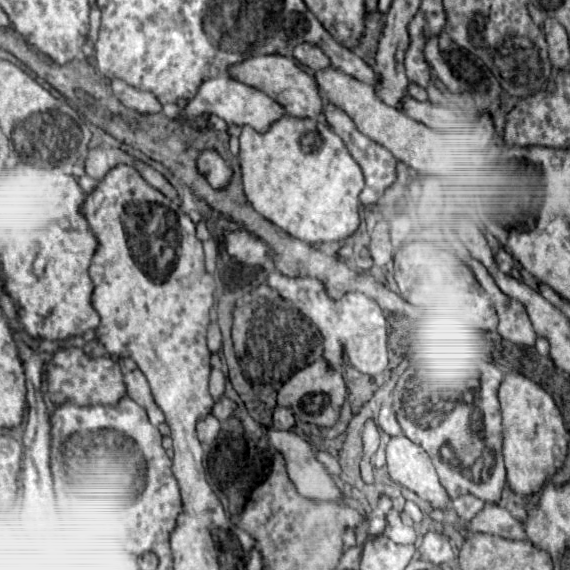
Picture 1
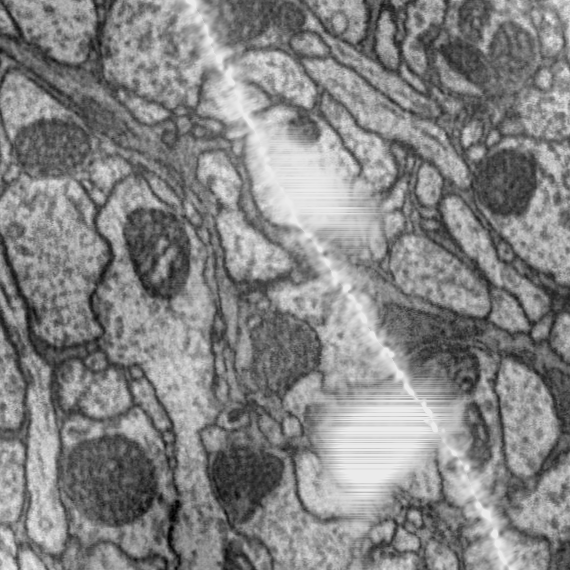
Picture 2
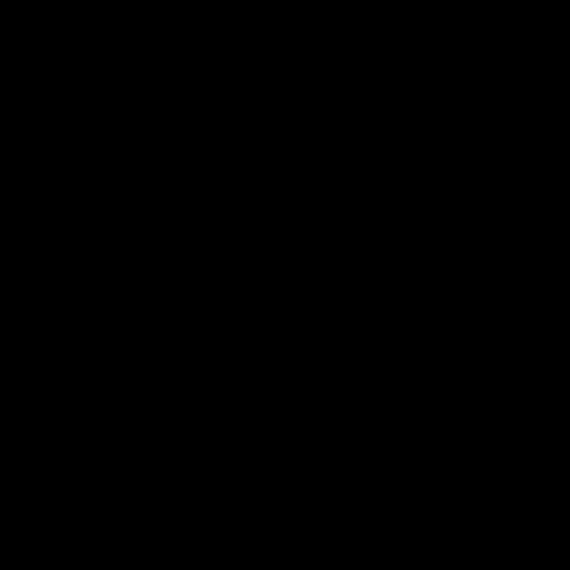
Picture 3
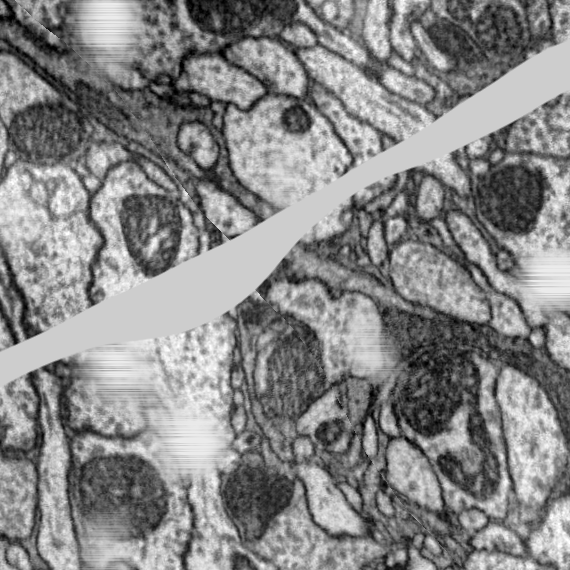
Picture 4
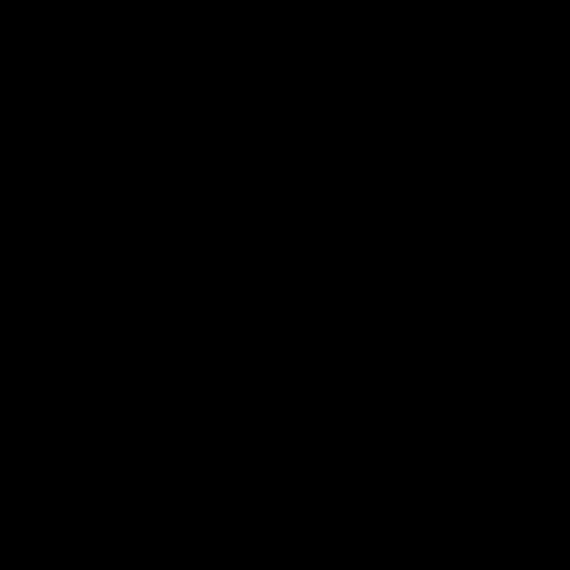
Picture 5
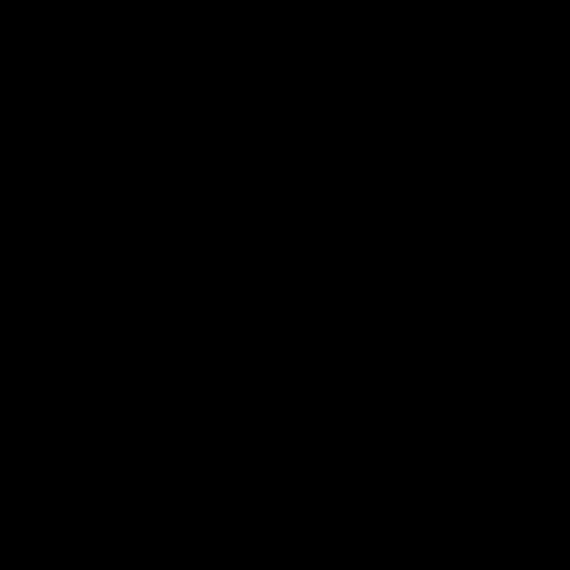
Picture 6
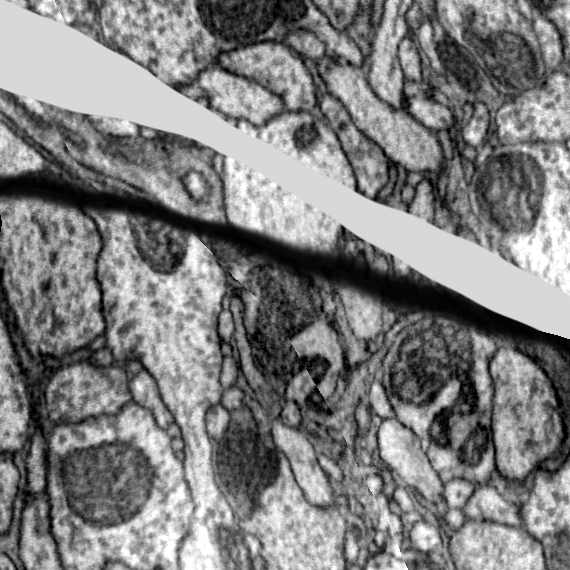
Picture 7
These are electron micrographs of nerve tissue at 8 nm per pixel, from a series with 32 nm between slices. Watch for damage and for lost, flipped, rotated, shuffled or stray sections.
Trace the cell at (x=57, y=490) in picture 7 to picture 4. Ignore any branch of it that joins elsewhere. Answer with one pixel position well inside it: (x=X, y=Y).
(x=129, y=506)

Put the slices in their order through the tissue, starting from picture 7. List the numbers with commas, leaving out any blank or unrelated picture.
7, 1, 4, 2

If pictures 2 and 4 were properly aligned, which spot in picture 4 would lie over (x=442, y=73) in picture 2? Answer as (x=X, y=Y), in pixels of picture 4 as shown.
(x=429, y=55)

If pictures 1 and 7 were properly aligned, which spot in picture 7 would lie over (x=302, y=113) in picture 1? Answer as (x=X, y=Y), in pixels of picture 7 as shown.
(x=297, y=104)

